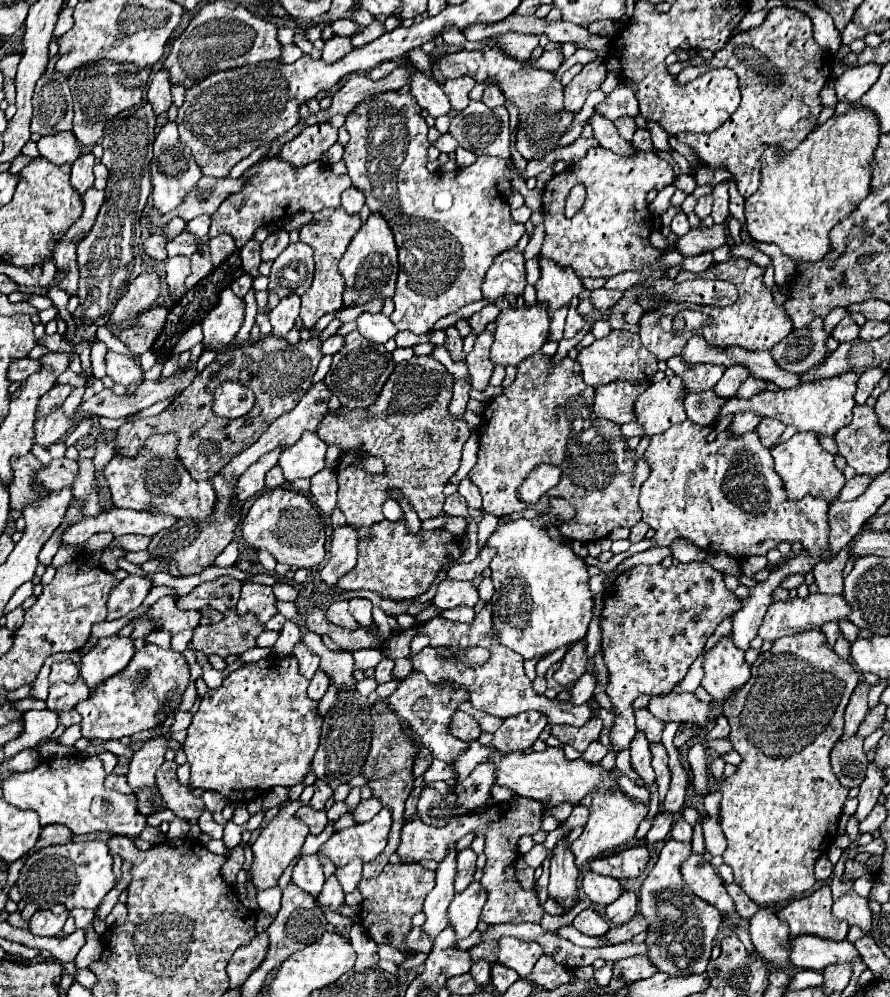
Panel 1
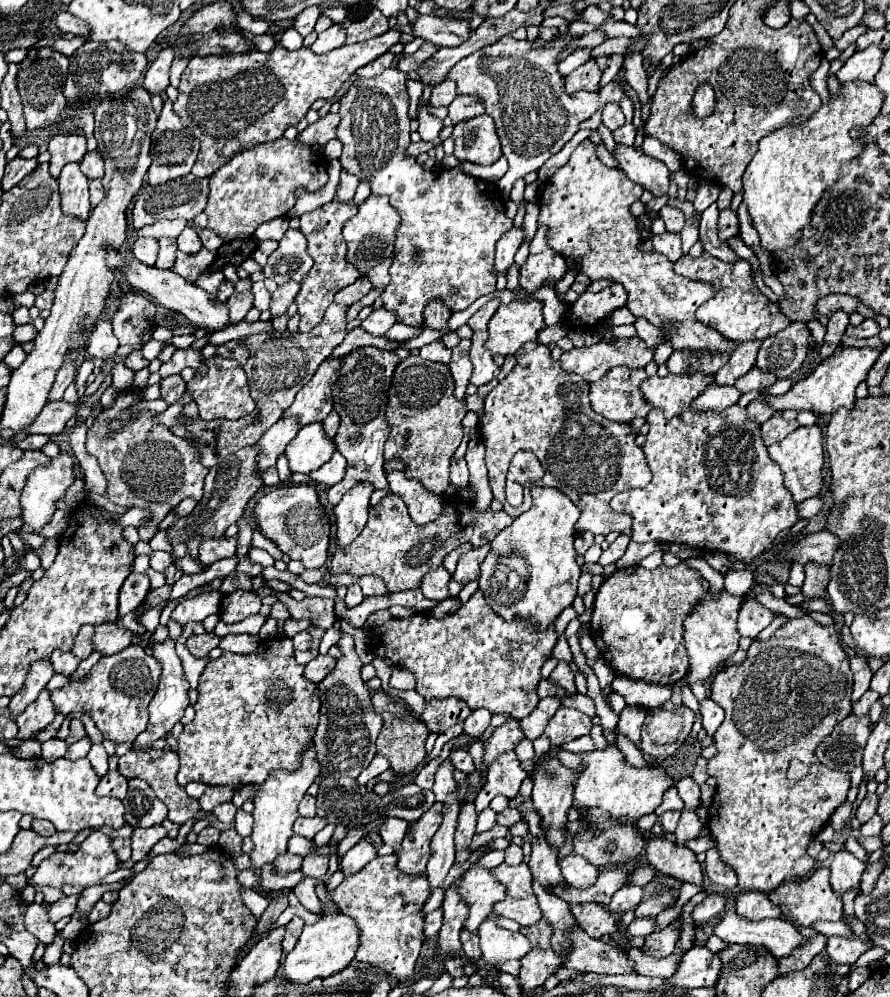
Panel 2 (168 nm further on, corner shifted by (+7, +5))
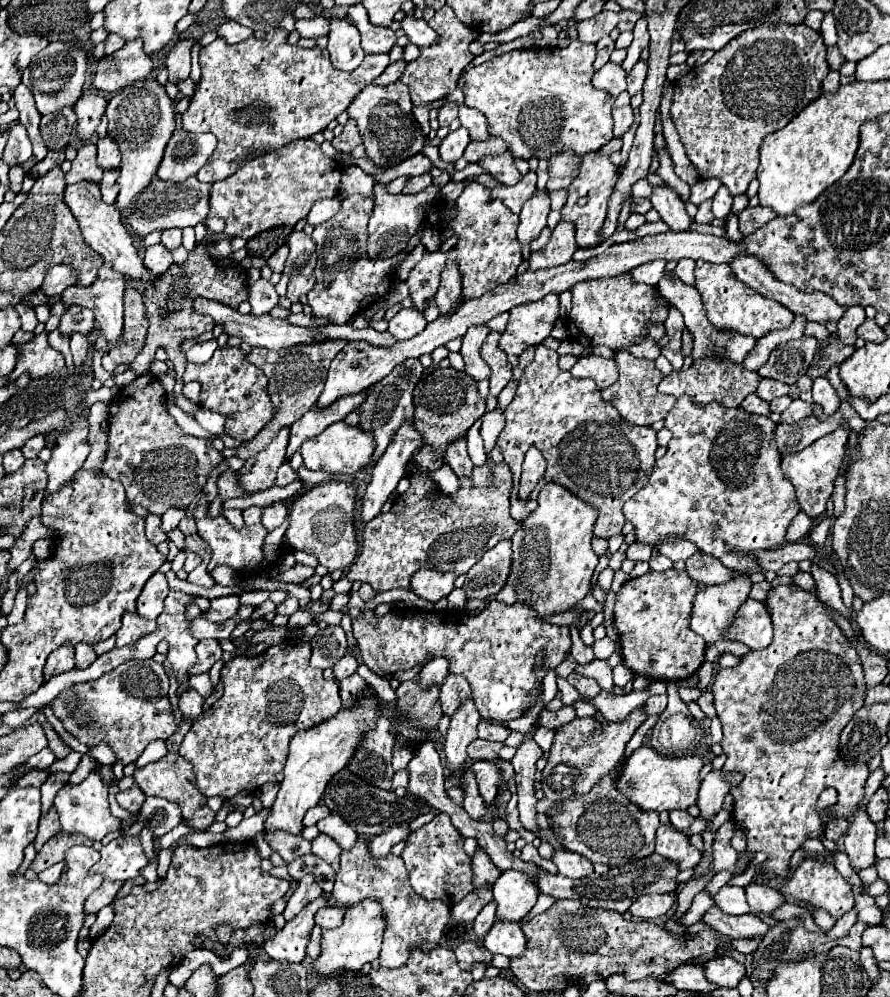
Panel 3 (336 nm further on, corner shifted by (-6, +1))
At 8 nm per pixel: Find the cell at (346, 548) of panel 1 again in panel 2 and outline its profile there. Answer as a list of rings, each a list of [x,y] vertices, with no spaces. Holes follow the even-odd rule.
[[[358,483],[336,505],[334,513],[338,523],[338,547],[350,545],[364,529],[364,523],[368,521],[372,493],[374,493],[372,483]]]

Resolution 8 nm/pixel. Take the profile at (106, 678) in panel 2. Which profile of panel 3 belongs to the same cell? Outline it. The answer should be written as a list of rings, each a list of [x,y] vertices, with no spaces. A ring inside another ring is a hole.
[[[155,659],[127,661],[113,671],[101,675],[97,681],[79,683],[65,689],[51,707],[65,729],[87,747],[97,745],[101,739],[117,753],[117,761],[133,763],[153,739],[169,739],[177,727],[169,703],[169,677],[161,663]]]

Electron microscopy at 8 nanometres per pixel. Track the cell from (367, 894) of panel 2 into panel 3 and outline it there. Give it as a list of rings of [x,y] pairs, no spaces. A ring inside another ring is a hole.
[[[359,839],[351,851],[341,853],[341,869],[335,877],[333,899],[347,909],[359,905],[365,899],[375,899],[383,907],[383,919],[387,927],[383,933],[379,965],[387,969],[403,967],[415,949],[427,953],[437,947],[449,921],[449,907],[443,901],[425,901],[409,887],[407,869],[401,857],[389,853],[385,859],[373,859],[369,857],[367,843],[363,839]]]

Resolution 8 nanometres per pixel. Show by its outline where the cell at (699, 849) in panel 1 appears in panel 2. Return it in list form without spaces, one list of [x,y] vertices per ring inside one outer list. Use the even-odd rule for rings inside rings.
[[[684,777],[676,783],[676,789],[680,793],[680,799],[684,801],[686,809],[694,809],[700,819],[706,819],[706,807],[700,803],[700,787],[692,781],[692,777]]]

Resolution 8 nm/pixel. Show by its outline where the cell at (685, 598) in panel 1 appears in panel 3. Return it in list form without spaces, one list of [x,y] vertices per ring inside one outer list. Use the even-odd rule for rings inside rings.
[[[669,569],[665,573],[649,571],[627,581],[615,597],[615,629],[623,663],[647,679],[683,681],[689,679],[705,661],[707,643],[689,629],[695,595],[703,589],[689,573]]]

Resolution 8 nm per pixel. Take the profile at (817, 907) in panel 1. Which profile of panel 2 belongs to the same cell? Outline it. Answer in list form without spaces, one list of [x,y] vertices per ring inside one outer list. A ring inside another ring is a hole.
[[[820,867],[808,877],[796,877],[792,881],[782,883],[780,887],[776,887],[774,891],[768,893],[768,899],[772,903],[776,903],[784,915],[792,917],[796,923],[800,923],[804,927],[810,927],[814,921],[820,921],[820,919],[840,921],[842,919],[842,901],[832,891],[832,887],[828,883],[828,875],[830,875],[828,867]]]

